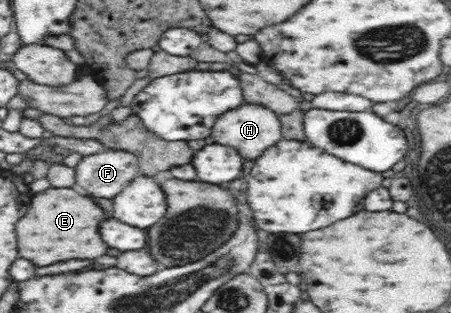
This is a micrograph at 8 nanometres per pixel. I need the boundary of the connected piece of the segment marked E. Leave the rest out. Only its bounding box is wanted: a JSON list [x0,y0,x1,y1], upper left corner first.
[16,188,106,266]

